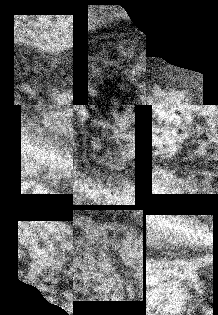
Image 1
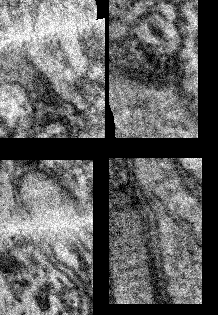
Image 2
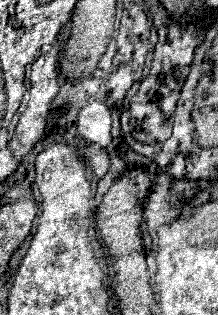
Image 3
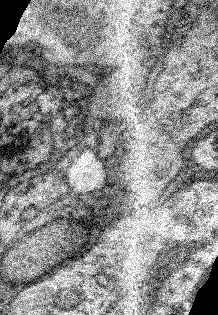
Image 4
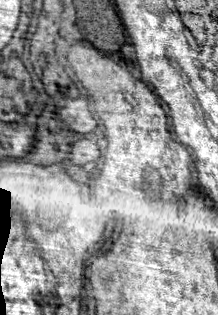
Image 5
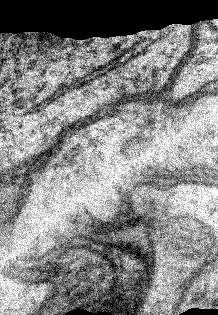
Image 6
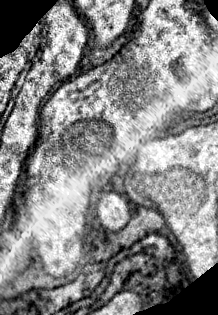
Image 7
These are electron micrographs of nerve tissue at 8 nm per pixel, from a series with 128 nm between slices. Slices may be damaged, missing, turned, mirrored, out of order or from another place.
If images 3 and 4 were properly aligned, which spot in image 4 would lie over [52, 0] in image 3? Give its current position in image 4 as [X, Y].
[61, 297]

